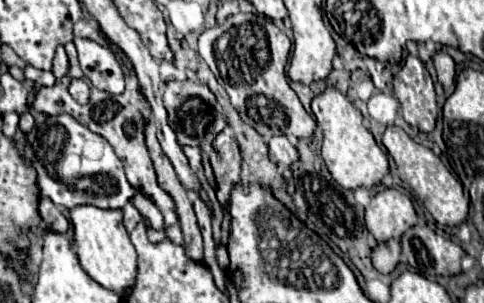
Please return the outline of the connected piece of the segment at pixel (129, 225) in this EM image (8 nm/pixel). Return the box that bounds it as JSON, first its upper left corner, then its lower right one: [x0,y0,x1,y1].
[124,202,142,232]

